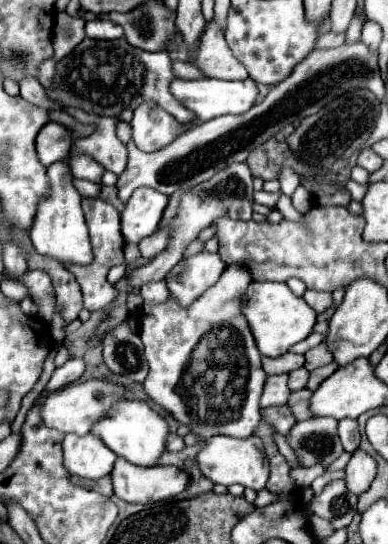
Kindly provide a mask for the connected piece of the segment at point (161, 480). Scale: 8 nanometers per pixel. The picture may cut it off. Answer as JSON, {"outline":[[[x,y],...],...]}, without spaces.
{"outline":[[[117,457],[111,481],[119,499],[127,503],[155,503],[179,495],[187,487],[189,475],[177,467],[139,467]]]}

